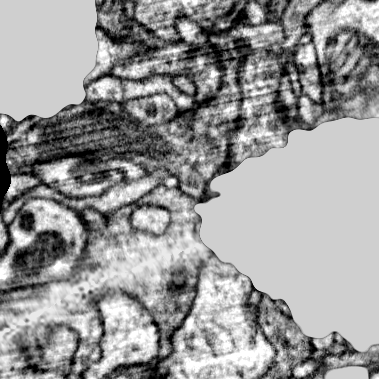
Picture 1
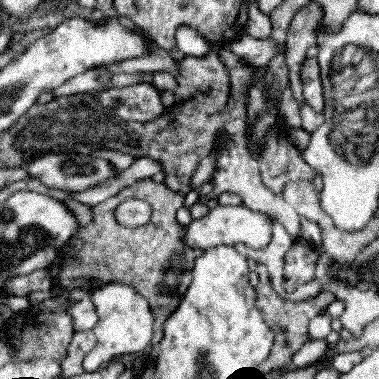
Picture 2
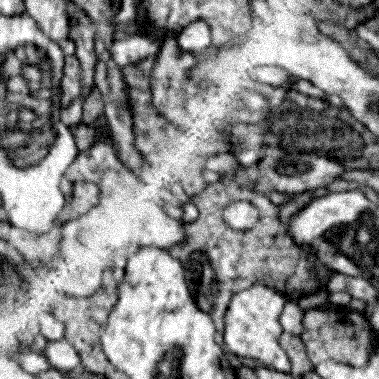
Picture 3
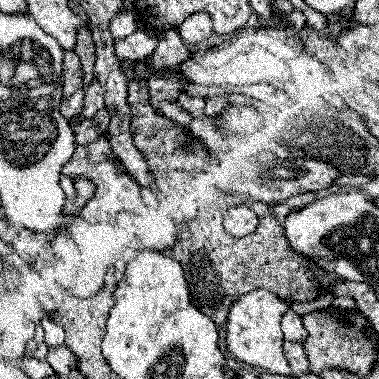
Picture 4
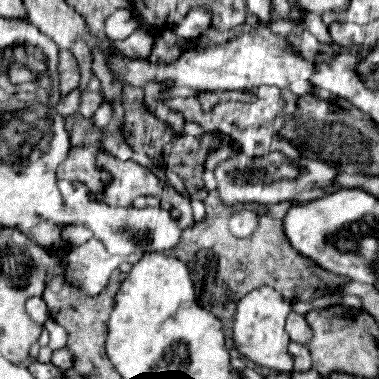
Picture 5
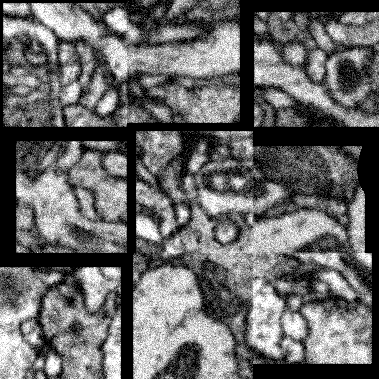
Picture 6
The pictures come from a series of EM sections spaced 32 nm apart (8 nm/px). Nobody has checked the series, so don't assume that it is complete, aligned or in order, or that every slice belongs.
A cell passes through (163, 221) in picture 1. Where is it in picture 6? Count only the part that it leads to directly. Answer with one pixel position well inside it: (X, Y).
(225, 233)

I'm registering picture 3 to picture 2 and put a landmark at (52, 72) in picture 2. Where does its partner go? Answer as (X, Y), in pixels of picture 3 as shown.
(322, 73)

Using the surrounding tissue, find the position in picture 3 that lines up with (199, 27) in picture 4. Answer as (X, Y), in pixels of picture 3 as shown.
(200, 32)

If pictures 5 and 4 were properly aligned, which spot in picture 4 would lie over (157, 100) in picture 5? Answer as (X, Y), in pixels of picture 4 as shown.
(161, 99)

